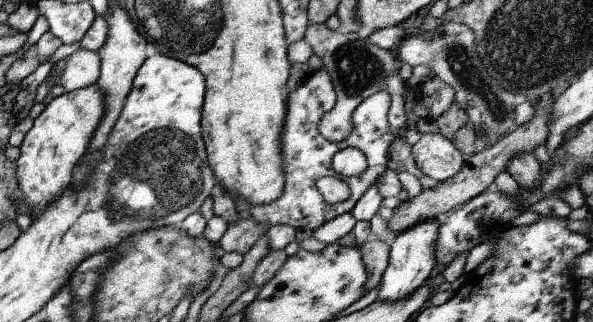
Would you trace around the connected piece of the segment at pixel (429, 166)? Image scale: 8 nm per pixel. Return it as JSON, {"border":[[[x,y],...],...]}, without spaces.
{"border":[[[437,134],[420,136],[410,148],[414,168],[438,182],[450,179],[466,162],[466,158],[453,146],[452,141]]]}

